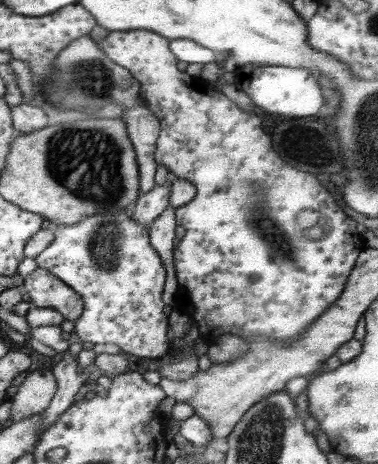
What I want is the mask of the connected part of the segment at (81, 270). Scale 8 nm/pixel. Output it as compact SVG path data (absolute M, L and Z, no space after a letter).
M113 209L97 214L97 217L85 218L75 225L56 224L52 227L52 244L35 261L39 268L57 275L63 283L82 296L85 310L74 321L72 338L95 345L114 343L120 348L120 353L133 360L141 357L160 359L171 349L167 343L167 317L163 313L165 305L161 301L166 283L166 268L161 256L151 247L148 228L131 220L131 214L128 209Z

